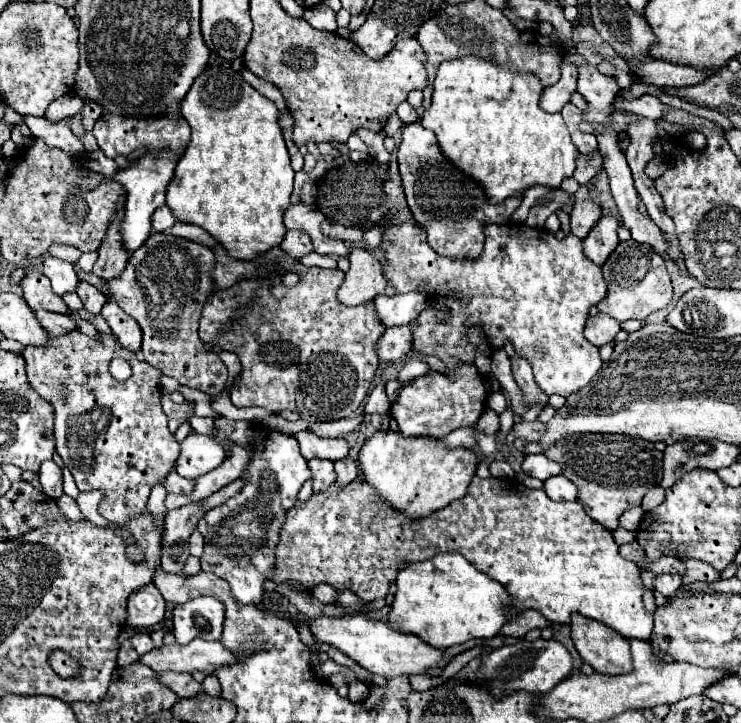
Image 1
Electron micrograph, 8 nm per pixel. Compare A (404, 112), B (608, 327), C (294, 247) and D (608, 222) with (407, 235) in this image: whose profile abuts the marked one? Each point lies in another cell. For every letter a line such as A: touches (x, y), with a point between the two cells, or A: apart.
A: apart
B: touches (586, 337)
C: apart
D: touches (586, 255)

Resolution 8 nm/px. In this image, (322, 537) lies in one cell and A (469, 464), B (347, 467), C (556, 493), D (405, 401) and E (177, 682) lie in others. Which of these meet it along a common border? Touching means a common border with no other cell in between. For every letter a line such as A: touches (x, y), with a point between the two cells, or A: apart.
A: touches (410, 515)
B: touches (343, 486)
C: touches (555, 500)
D: apart
E: apart

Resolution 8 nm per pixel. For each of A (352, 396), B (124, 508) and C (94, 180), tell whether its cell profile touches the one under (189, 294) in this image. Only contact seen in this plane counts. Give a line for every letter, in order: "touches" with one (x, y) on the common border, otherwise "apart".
A: touches (200, 317)
B: touches (153, 366)
C: touches (142, 244)

